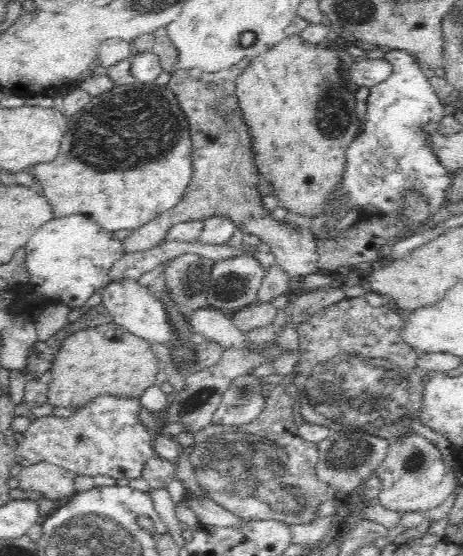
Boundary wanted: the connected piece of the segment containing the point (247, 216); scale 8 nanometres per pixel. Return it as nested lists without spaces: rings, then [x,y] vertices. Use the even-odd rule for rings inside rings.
[[[245,60],[218,72],[181,70],[171,73],[167,88],[171,90],[189,122],[192,140],[192,177],[181,201],[173,208],[158,214],[147,224],[131,230],[122,240],[125,253],[148,251],[165,239],[167,231],[180,222],[205,220],[215,215],[233,219],[243,232],[258,236],[268,244],[274,254],[274,263],[281,266],[287,280],[300,280],[320,270],[317,238],[311,230],[290,227],[283,220],[271,217],[273,210],[266,209],[261,197],[272,194],[269,183],[262,182],[254,162],[254,150],[249,127],[239,106],[236,94],[237,78],[244,72],[250,60]]]

